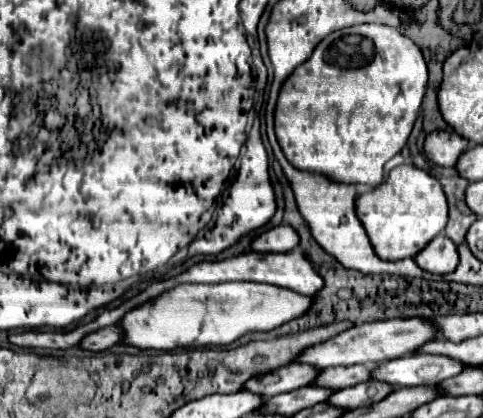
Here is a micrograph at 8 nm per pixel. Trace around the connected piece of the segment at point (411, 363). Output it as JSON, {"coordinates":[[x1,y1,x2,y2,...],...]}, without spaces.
{"coordinates":[[412,353,376,365,370,379,384,381,392,387,416,387,416,385,424,387,424,385,438,385,444,379,462,373,462,369,464,369,462,361,446,359,440,355]]}

